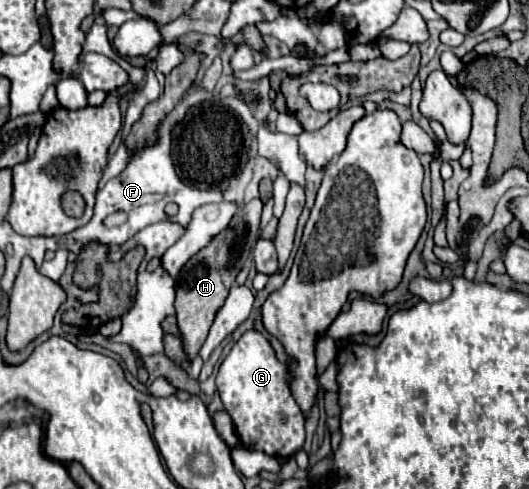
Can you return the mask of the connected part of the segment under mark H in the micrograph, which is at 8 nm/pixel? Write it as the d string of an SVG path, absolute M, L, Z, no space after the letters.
M260 199L246 203L242 213L230 223L230 227L226 231L218 233L194 257L190 257L190 261L178 273L178 279L174 285L174 289L176 289L176 317L178 317L178 331L182 337L182 347L184 347L188 361L198 357L198 351L200 351L202 343L206 341L206 335L214 323L214 315L226 301L226 295L236 281L236 275L240 273L240 269L244 265L244 257L252 255L252 247L258 241L260 213L262 213Z

